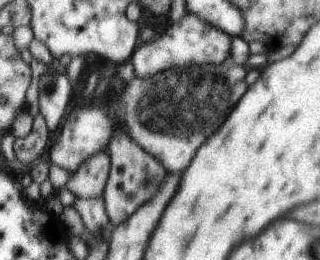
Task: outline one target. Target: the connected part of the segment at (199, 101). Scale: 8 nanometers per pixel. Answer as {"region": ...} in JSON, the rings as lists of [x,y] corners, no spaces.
{"region":[[[226,62],[219,65],[190,65],[188,67],[172,68],[164,74],[152,78],[138,80],[132,78],[130,86],[122,92],[110,91],[106,98],[106,90],[96,92],[91,103],[83,110],[73,110],[64,121],[64,126],[58,134],[58,140],[50,149],[51,163],[57,164],[73,172],[80,168],[82,162],[92,158],[98,151],[107,151],[116,132],[126,131],[147,153],[158,160],[169,173],[184,172],[190,160],[196,154],[196,148],[204,144],[204,140],[218,130],[224,118],[230,114],[232,106],[242,98],[246,92],[246,66]]]}

